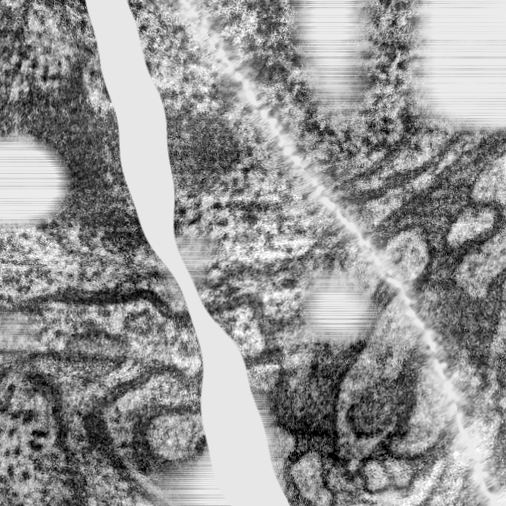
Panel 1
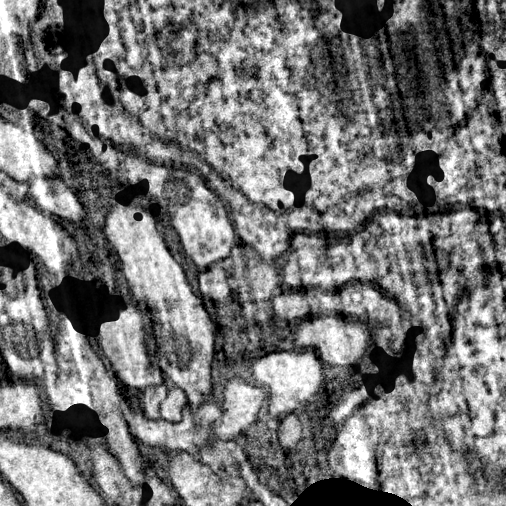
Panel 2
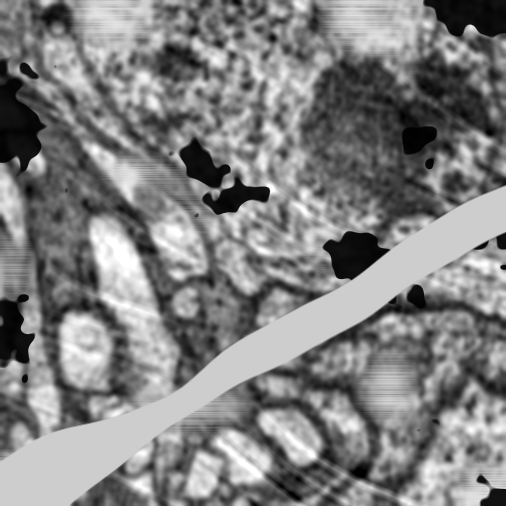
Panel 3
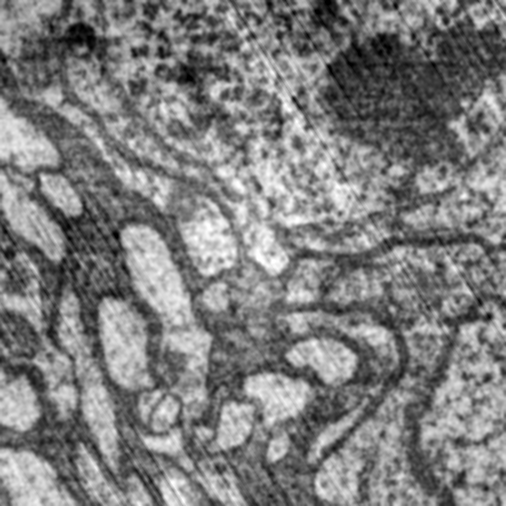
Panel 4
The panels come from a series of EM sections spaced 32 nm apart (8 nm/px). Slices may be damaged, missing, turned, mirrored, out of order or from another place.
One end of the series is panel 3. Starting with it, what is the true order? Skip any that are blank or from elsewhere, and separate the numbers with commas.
3, 4, 2, 1

